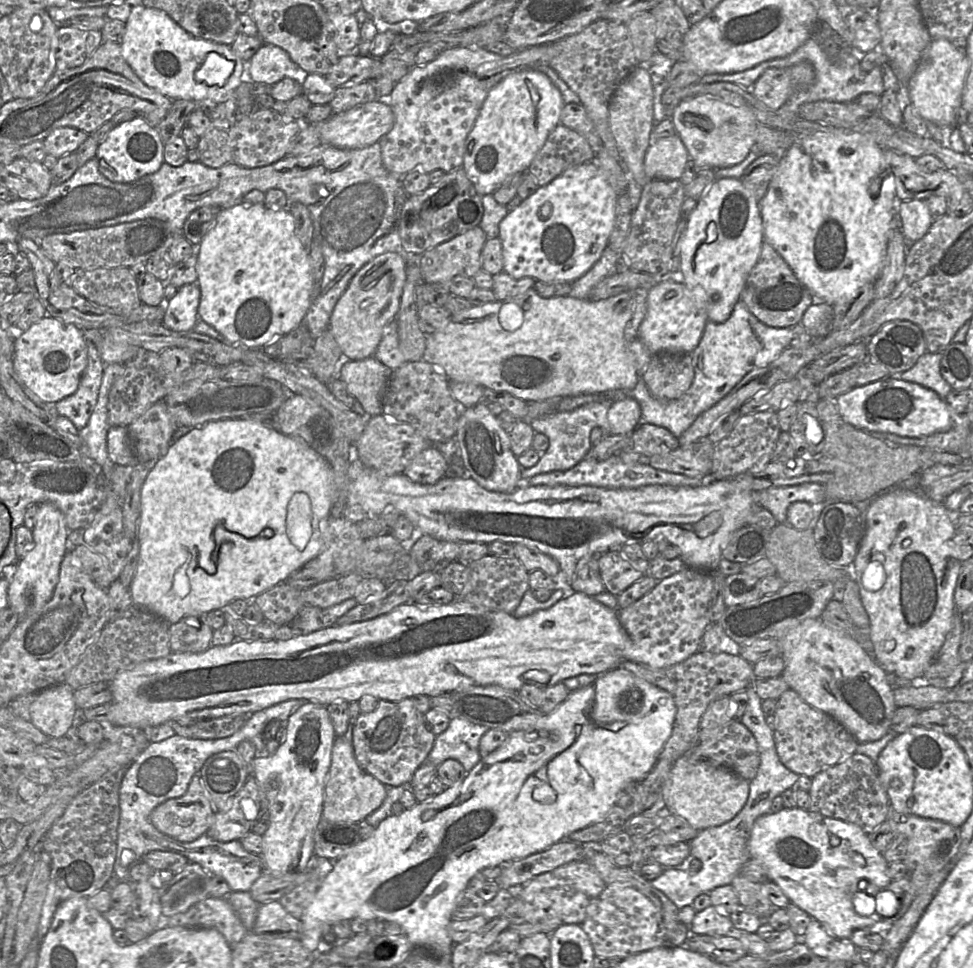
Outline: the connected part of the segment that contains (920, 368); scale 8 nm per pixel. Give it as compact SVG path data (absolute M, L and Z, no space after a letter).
M926 352L910 370L901 373L901 375L892 375L892 377L917 383L934 391L941 399L945 400L952 388L941 375L941 359L942 353Z

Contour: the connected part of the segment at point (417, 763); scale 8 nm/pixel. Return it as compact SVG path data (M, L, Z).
M412 698L379 700L374 711L359 715L353 726L352 746L355 758L365 772L385 786L400 786L411 783L415 771L427 761L435 739Z

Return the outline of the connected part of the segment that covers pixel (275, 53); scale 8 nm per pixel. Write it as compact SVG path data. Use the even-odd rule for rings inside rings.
M263 43L246 63L247 77L252 82L274 84L285 77L297 80L297 68L282 48Z

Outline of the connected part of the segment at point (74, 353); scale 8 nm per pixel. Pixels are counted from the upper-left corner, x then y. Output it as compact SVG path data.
M45 315L14 339L14 370L24 384L43 402L56 403L78 388L87 366L87 340L75 325Z

